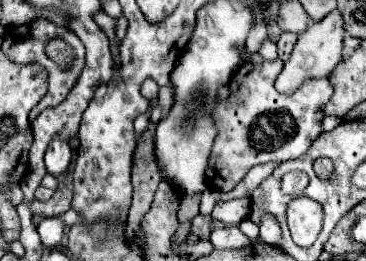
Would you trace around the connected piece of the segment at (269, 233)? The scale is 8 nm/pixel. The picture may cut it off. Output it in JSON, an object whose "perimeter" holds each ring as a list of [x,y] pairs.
{"perimeter":[[[265,214],[261,218],[259,228],[261,228],[261,240],[263,242],[267,242],[267,244],[277,244],[279,242],[281,234],[279,234],[279,226],[277,226],[275,218],[269,218],[269,214]]]}

